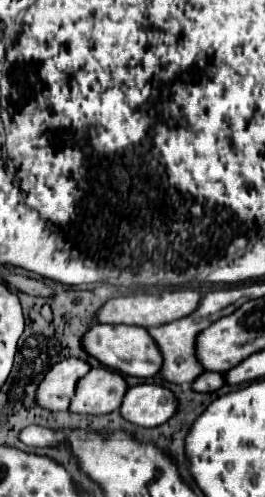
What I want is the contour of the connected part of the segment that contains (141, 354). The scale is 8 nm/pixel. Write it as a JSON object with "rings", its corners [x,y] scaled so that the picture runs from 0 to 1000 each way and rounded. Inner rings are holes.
{"rings":[[[358,650],[313,678],[313,702],[366,718],[389,734],[457,746],[472,755],[517,755],[517,759],[585,759],[608,746],[615,714],[600,714],[592,690],[570,682],[562,666],[547,658],[509,654],[381,654]]]}

